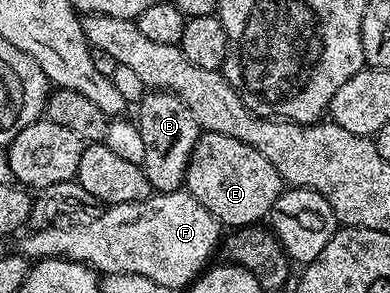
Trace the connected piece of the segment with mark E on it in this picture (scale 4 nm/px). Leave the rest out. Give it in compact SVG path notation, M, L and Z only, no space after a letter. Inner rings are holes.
M204 132L196 143L188 165L186 189L196 195L225 227L251 226L267 219L274 200L282 192L279 172L250 144L234 140L234 136Z

